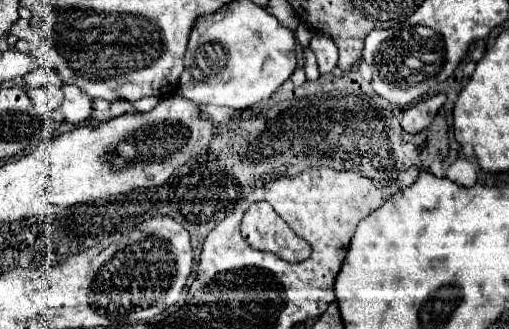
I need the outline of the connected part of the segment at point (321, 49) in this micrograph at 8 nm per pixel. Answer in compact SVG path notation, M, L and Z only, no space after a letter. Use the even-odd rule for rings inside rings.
M315 33L309 47L319 61L319 71L321 73L331 73L337 65L337 45L333 43L333 39L325 33Z

